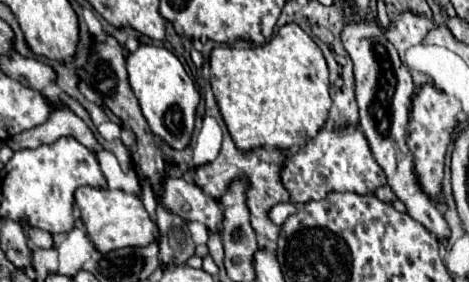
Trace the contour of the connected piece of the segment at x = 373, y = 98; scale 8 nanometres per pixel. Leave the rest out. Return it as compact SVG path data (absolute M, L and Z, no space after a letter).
M361 20L359 24L345 24L341 30L341 42L349 58L353 60L355 76L355 98L359 106L359 128L365 132L371 152L379 166L387 174L387 184L393 188L395 196L405 202L407 214L421 222L437 240L449 240L451 230L441 214L441 210L421 192L415 174L413 174L413 156L405 144L405 126L409 100L415 92L415 84L409 68L399 58L395 46L385 38L377 24Z

